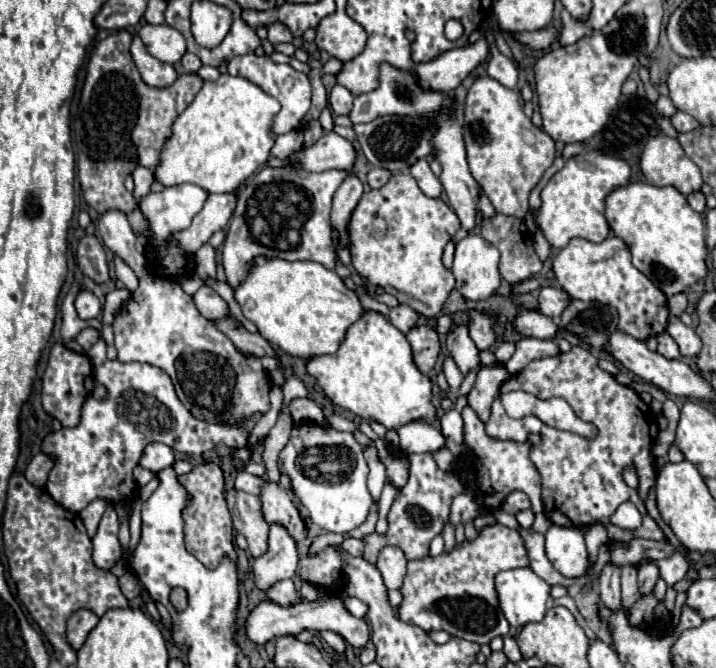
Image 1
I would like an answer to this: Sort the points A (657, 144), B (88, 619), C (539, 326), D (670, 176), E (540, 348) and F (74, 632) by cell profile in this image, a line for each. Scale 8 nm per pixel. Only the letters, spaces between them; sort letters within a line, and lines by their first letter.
A D
B F
C
E

